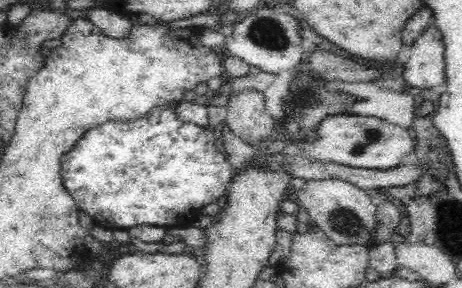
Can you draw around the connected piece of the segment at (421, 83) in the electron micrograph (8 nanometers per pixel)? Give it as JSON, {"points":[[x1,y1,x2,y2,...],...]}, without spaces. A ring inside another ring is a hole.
{"points":[[429,25,410,46,410,59,402,67,403,81,415,89,433,89,445,83,444,46,436,25]]}

